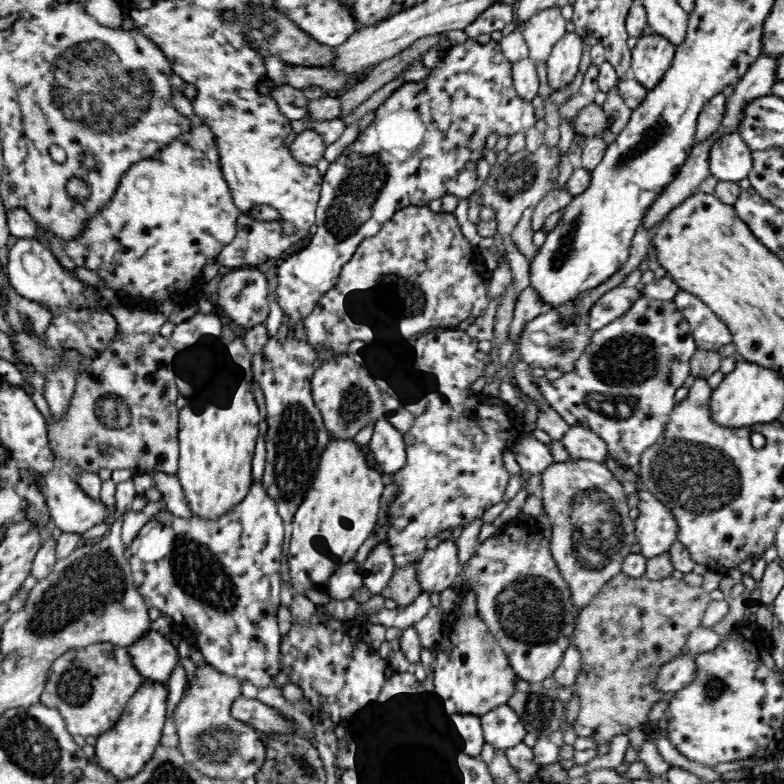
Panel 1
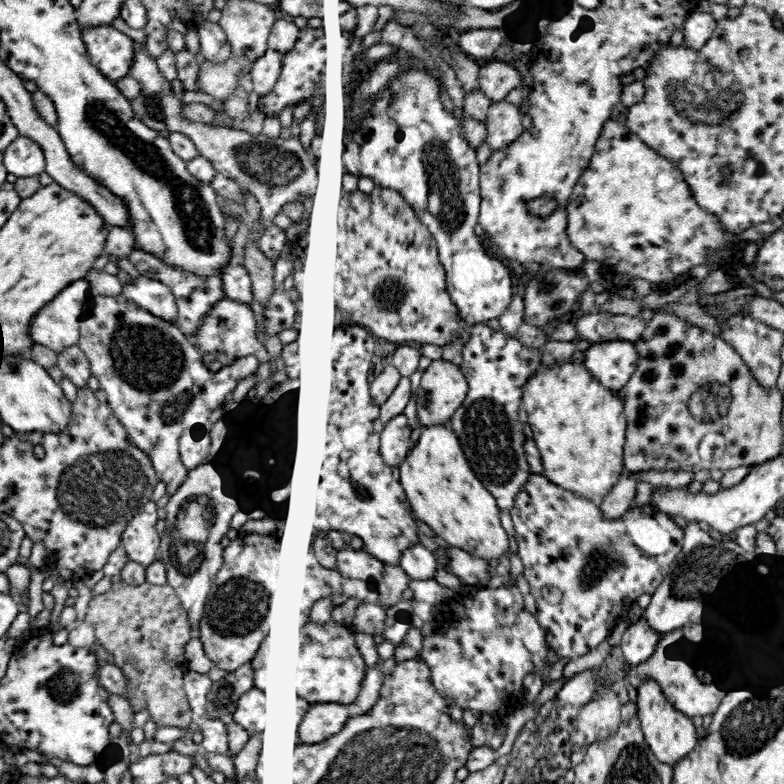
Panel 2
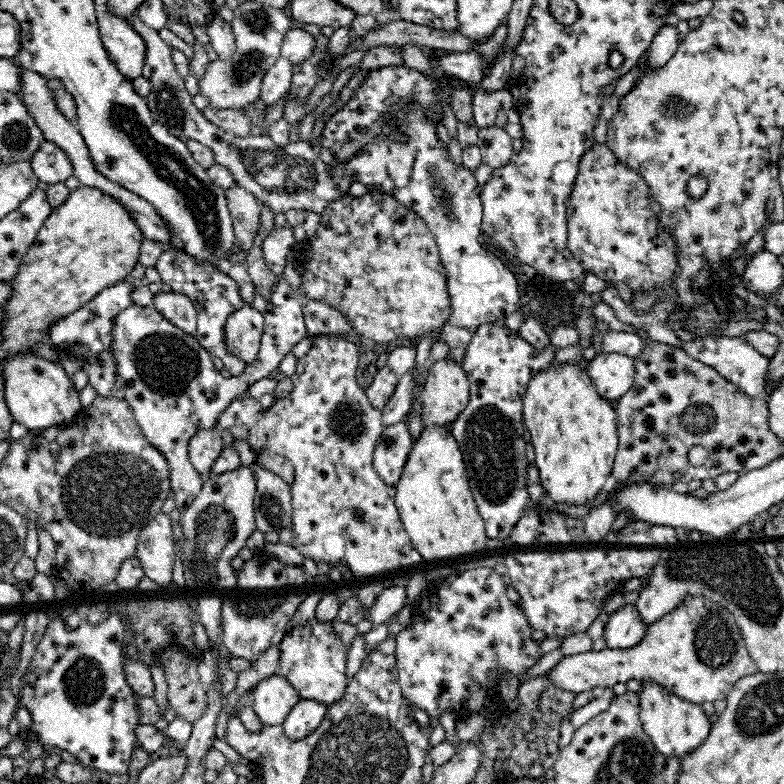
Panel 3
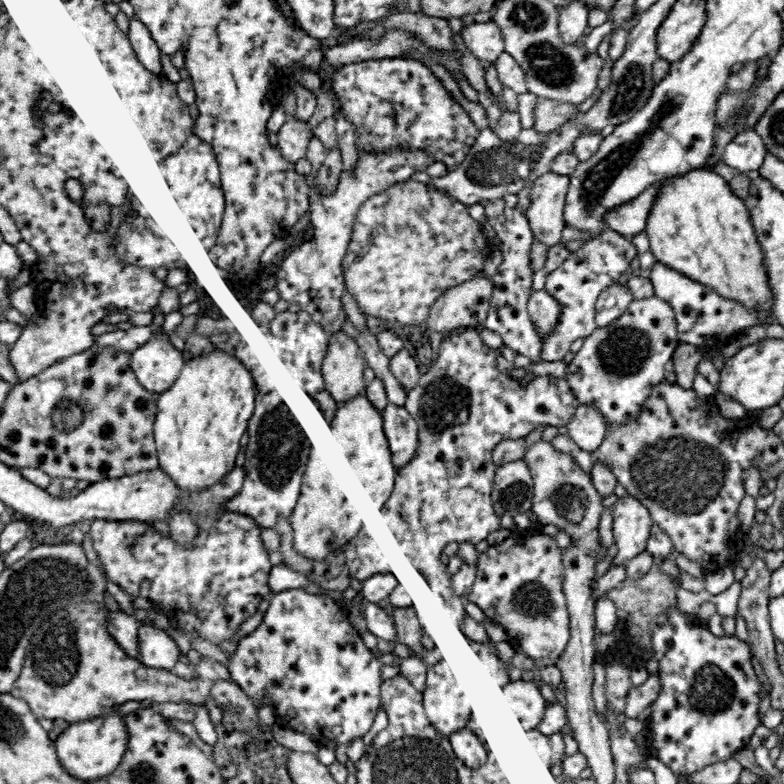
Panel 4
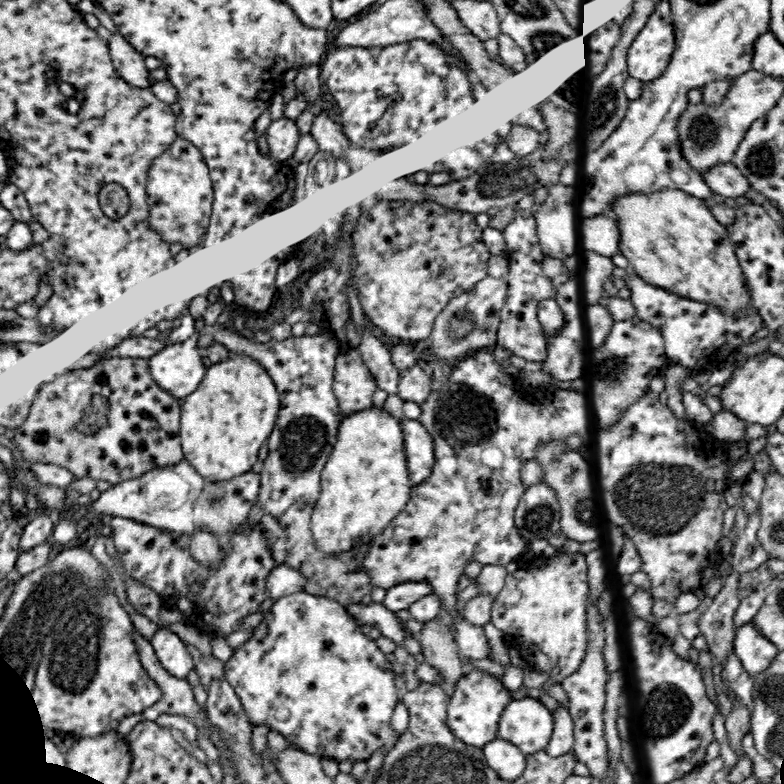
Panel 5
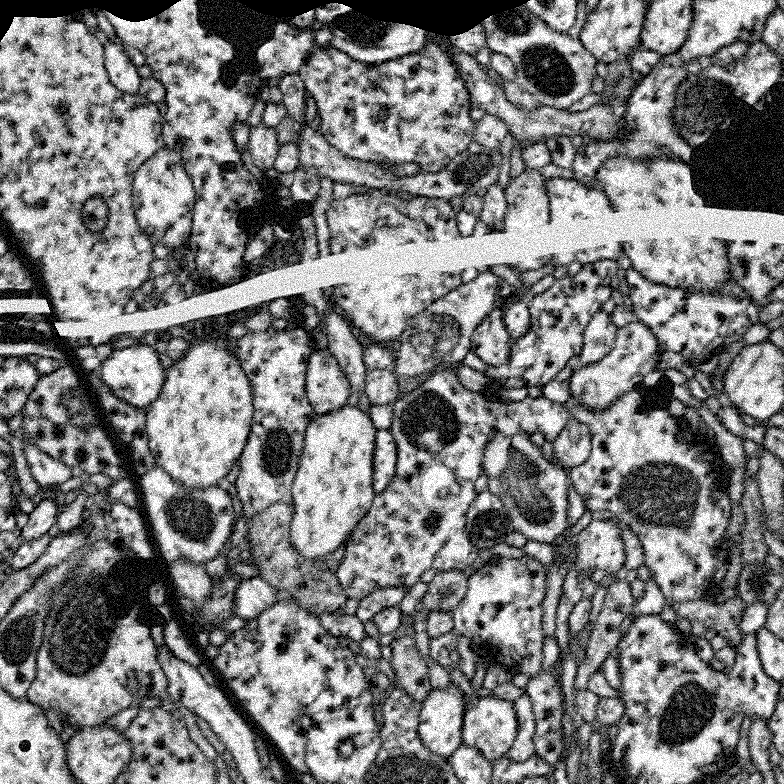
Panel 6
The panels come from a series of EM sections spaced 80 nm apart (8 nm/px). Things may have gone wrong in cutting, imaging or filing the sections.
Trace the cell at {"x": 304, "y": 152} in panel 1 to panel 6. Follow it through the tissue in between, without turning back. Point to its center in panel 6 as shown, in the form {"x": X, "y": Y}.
{"x": 264, "y": 141}

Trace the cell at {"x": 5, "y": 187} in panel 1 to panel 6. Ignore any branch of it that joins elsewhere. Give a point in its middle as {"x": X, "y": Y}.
{"x": 22, "y": 46}

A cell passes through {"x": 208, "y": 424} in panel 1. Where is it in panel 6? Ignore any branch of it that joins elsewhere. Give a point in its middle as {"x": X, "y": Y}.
{"x": 197, "y": 430}

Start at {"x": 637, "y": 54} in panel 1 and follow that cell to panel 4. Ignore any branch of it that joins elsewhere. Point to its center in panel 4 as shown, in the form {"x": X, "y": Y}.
{"x": 678, "y": 33}

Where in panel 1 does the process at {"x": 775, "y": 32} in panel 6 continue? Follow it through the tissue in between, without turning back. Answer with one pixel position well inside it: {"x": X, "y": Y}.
{"x": 780, "y": 37}

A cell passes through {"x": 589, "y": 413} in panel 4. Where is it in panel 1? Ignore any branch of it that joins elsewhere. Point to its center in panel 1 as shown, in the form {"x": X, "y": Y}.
{"x": 582, "y": 443}

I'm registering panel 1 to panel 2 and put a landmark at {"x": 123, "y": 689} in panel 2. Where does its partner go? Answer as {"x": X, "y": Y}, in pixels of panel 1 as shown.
{"x": 647, "y": 696}

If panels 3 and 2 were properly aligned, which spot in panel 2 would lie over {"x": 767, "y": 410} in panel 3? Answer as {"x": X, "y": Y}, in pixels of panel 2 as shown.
{"x": 783, "y": 393}

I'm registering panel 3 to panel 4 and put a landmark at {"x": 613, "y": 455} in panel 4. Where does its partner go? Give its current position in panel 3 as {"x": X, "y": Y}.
{"x": 178, "y": 474}

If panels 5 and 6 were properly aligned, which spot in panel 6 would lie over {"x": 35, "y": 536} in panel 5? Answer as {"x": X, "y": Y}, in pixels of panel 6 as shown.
{"x": 38, "y": 531}

